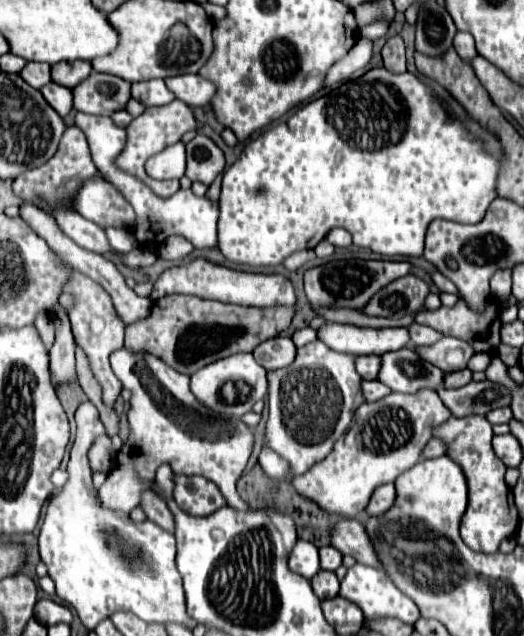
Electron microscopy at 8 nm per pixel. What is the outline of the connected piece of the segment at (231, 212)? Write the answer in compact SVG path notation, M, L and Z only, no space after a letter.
M376 67L366 71L362 77L352 79L338 89L310 101L302 109L298 109L286 123L280 123L262 135L258 135L254 141L250 141L244 149L240 159L224 173L222 179L222 193L220 193L220 217L218 217L218 245L220 251L226 255L232 263L246 263L252 267L266 267L266 265L278 265L288 255L300 249L314 249L330 229L342 227L346 229L354 245L372 249L378 255L402 255L402 257L420 257L424 251L424 235L428 225L434 219L448 219L456 223L478 223L482 221L488 205L496 199L496 177L498 177L498 159L486 153L484 145L468 135L468 131L460 125L458 119L452 119L440 101L434 97L432 89L426 87L416 79L412 73L394 75L386 71L384 67Z

